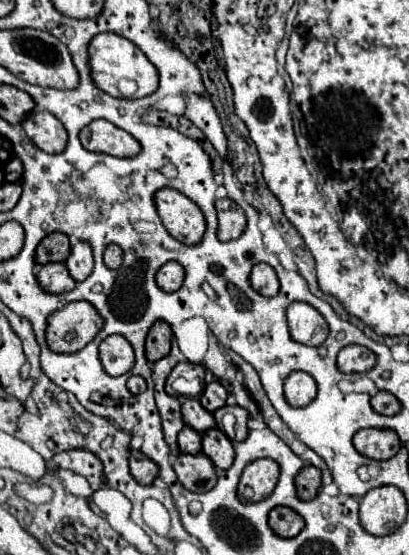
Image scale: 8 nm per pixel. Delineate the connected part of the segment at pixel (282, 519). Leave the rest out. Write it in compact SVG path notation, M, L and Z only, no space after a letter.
M274 507L270 511L270 521L268 523L270 523L270 529L278 537L286 537L286 539L296 537L304 529L304 519L288 507Z

